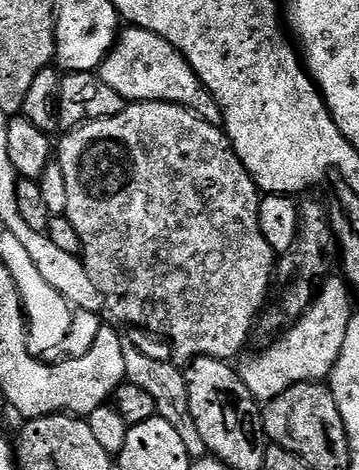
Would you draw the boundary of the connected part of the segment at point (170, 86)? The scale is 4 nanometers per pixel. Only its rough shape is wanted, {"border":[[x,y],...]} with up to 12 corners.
{"border":[[123,29],[100,77],[127,103],[171,102],[222,126],[168,40]]}

